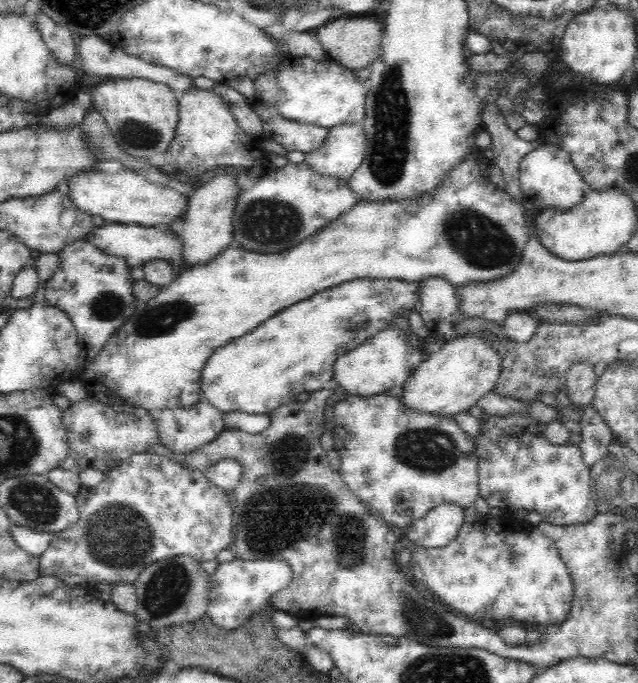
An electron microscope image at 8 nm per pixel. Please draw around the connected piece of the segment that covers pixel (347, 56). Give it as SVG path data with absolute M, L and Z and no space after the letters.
M337 18L314 32L330 60L350 70L366 68L379 58L383 26L372 18Z

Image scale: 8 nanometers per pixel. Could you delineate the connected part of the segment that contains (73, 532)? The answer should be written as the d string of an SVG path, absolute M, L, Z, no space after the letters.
M139 453L130 456L128 460L124 460L118 467L113 468L105 473L104 481L95 488L82 488L82 491L76 496L76 502L79 504L78 521L70 528L58 532L52 536L50 546L39 556L39 576L53 576L58 580L62 580L69 587L87 586L87 584L97 584L100 582L108 582L108 584L118 586L118 584L132 584L138 580L138 575L144 567L150 566L153 562L172 558L175 556L188 555L202 563L207 560L214 560L219 552L230 548L234 539L235 520L232 506L228 495L220 488L214 487L204 472L194 471L192 468L182 467L176 459L166 458L151 453Z

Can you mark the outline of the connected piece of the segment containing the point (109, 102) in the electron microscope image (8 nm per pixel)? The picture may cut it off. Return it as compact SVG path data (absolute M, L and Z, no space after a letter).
M140 78L101 82L92 91L91 104L106 121L116 144L136 158L164 154L176 134L179 100L168 85Z

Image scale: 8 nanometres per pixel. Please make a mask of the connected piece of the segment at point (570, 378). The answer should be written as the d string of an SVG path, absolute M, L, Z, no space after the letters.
M578 361L565 372L565 393L572 406L588 406L593 402L599 370L588 361Z

